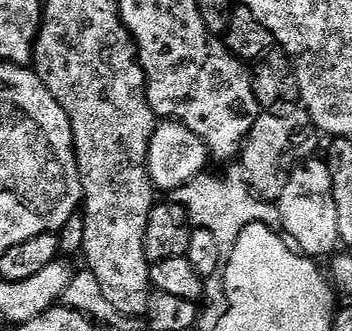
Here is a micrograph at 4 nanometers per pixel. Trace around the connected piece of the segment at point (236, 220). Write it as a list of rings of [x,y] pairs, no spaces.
[[[239,163],[227,165],[225,170],[222,177],[214,176],[210,174],[211,172],[203,172],[172,192],[173,203],[181,206],[186,213],[187,221],[195,229],[202,228],[212,232],[212,236],[221,248],[229,248],[234,246],[240,232],[248,224],[262,223],[272,227],[281,225],[278,206],[259,198],[250,189],[246,173]]]

